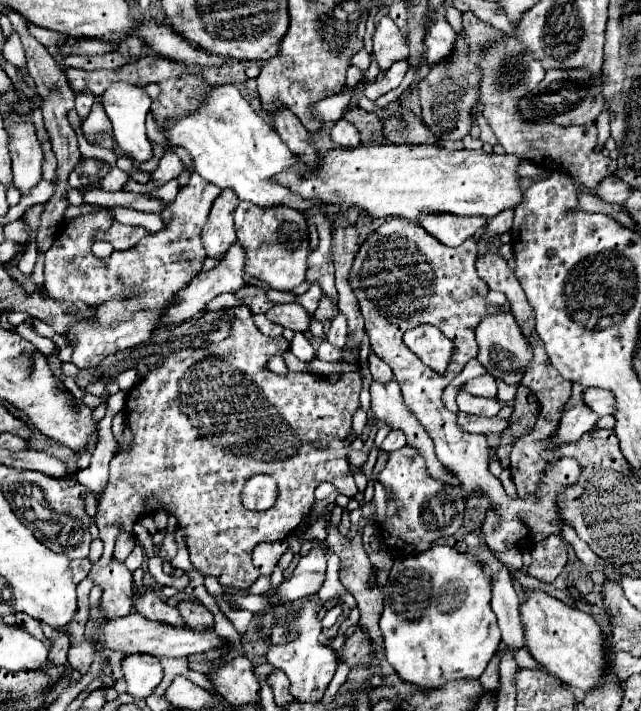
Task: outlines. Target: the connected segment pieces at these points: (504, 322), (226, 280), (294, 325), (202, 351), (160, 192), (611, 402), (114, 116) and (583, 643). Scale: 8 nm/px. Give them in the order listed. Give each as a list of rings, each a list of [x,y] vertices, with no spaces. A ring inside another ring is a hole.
[[[510,312],[496,314],[496,316],[486,316],[484,322],[478,324],[476,338],[478,338],[478,346],[480,346],[478,360],[486,368],[486,372],[490,376],[506,382],[506,384],[520,386],[520,382],[524,378],[524,372],[528,368],[528,362],[532,360],[532,346],[524,338],[524,334],[518,328],[514,316]]]
[[[234,244],[234,246],[230,246],[230,250],[226,252],[226,256],[224,256],[224,260],[216,266],[216,268],[212,268],[212,270],[208,270],[208,272],[200,272],[194,280],[190,280],[190,284],[188,286],[184,286],[180,292],[178,292],[178,296],[176,296],[176,300],[168,306],[168,310],[162,314],[162,320],[158,322],[158,326],[156,328],[162,328],[162,326],[172,326],[172,324],[178,324],[178,322],[186,322],[186,320],[190,320],[192,316],[196,316],[212,298],[216,298],[216,296],[220,296],[220,294],[224,294],[224,292],[232,292],[232,294],[236,294],[238,290],[242,290],[244,286],[246,286],[246,282],[244,282],[244,250],[242,250],[242,246],[238,246],[238,244]]]
[[[276,304],[266,312],[266,318],[282,328],[290,328],[294,332],[308,332],[312,314],[308,314],[300,304]]]
[[[248,306],[222,308],[222,312],[232,318],[230,336],[226,340],[172,354],[170,360],[148,372],[128,394],[126,416],[134,434],[134,444],[128,452],[114,456],[110,464],[110,482],[100,498],[96,514],[100,538],[104,540],[104,554],[94,564],[90,578],[104,590],[100,598],[104,620],[122,618],[122,614],[130,614],[132,610],[132,572],[112,558],[112,546],[118,538],[118,526],[132,532],[136,518],[148,510],[144,506],[146,498],[156,496],[172,514],[176,514],[180,526],[188,532],[190,562],[202,576],[214,576],[222,586],[248,588],[260,576],[252,564],[252,550],[260,542],[286,540],[310,516],[314,490],[320,482],[332,482],[350,498],[358,492],[346,460],[346,452],[350,448],[346,436],[352,428],[352,414],[360,408],[360,374],[346,372],[338,382],[330,382],[326,376],[318,380],[312,374],[302,372],[278,376],[270,372],[266,364],[272,356],[288,350],[288,340],[284,336],[264,336],[256,328]],[[258,472],[276,476],[280,488],[276,506],[266,512],[250,512],[240,502],[242,484]]]
[[[176,179],[171,180],[170,182],[166,183],[162,188],[153,190],[150,193],[150,196],[156,196],[160,198],[164,203],[170,203],[174,201],[177,193],[179,191],[179,184]]]
[[[588,388],[584,392],[584,402],[598,416],[606,416],[606,414],[616,412],[616,398],[614,398],[614,394],[610,390],[604,390],[604,388]]]
[[[126,82],[112,84],[102,96],[102,106],[104,106],[104,110],[106,110],[106,114],[108,114],[108,118],[110,118],[112,126],[114,126],[116,142],[120,144],[120,148],[126,154],[136,158],[138,162],[146,162],[152,156],[152,146],[150,146],[150,140],[146,136],[146,126],[144,126],[150,104],[152,104],[152,100],[150,100],[150,96],[146,94],[146,90],[142,86],[126,84]]]
[[[534,590],[528,592],[528,598],[522,602],[520,616],[522,624],[526,626],[526,648],[552,676],[560,678],[572,688],[578,688],[580,692],[588,692],[598,686],[602,672],[608,668],[608,656],[604,650],[606,634],[590,614]]]

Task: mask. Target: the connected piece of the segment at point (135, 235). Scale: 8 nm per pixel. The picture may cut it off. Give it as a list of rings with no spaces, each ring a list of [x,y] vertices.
[[[114,222],[112,228],[105,232],[97,231],[94,234],[94,240],[102,240],[110,242],[116,250],[130,250],[134,248],[146,234],[150,234],[146,228],[142,226],[124,226],[124,224],[118,224]]]

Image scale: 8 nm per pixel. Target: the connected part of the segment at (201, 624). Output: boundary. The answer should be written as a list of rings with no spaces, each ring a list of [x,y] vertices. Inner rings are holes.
[[[178,602],[176,608],[182,612],[182,618],[192,630],[208,630],[214,628],[214,616],[208,608],[194,602]]]

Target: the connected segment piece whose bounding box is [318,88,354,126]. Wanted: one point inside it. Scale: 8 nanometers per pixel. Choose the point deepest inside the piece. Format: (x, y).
(332, 108)

